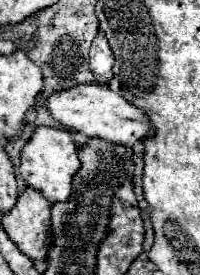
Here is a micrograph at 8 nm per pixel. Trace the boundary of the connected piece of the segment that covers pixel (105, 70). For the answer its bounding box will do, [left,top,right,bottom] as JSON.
[90,30,114,82]

